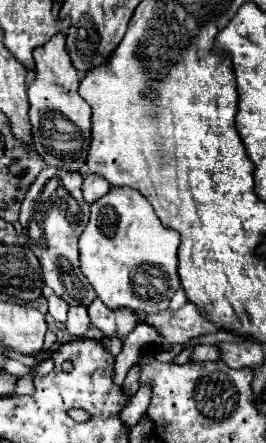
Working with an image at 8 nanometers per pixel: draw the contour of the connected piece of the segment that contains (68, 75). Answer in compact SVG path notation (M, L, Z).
M62 32L54 34L44 46L34 50L34 80L28 86L28 102L30 102L30 124L40 126L42 124L42 114L46 112L60 112L64 114L74 126L80 128L82 136L90 136L90 106L82 100L78 94L78 72L72 66L70 54L66 52L66 38Z

